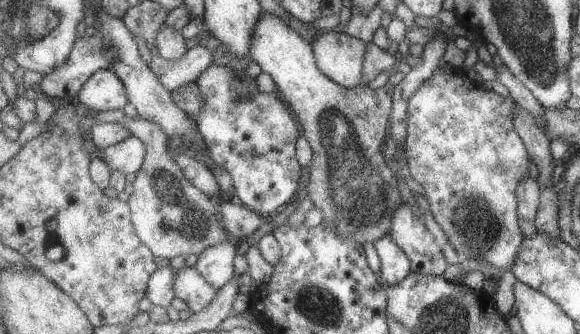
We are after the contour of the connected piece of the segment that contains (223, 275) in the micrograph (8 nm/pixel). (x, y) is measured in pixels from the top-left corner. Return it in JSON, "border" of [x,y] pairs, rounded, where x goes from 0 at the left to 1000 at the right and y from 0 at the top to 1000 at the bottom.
{"border":[[[390,719],[353,746],[343,766],[336,802],[374,868],[391,856],[409,823],[405,811],[407,722]]]}

